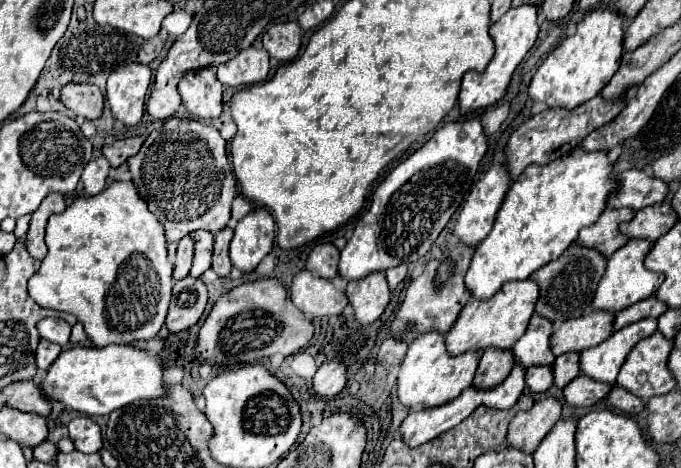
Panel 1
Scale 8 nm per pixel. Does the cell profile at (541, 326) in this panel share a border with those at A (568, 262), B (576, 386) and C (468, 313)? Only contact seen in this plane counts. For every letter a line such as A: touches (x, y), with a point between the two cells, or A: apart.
A: touches (546, 317)
B: apart
C: touches (525, 330)

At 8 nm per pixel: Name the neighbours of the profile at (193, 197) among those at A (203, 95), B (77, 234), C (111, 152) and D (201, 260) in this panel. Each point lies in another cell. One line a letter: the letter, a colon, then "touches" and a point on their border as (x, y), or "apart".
A: touches (198, 120)
B: touches (148, 208)
C: touches (137, 151)
D: touches (202, 229)

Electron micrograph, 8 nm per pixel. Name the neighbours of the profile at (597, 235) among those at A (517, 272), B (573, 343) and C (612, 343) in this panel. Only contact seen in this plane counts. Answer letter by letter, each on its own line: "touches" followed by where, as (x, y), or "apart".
A: touches (590, 224)
B: apart
C: apart

